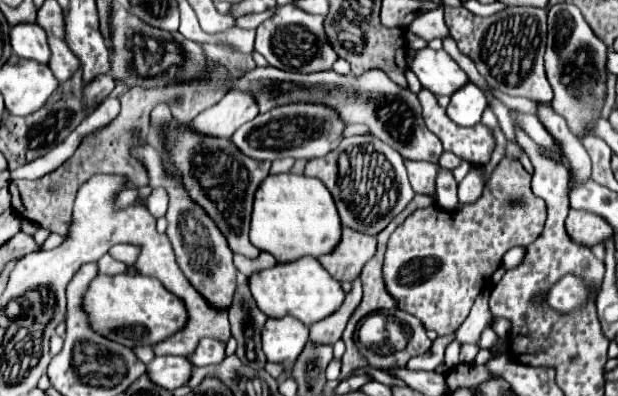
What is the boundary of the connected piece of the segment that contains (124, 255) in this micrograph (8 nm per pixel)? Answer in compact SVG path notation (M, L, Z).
M113 245L111 249L109 249L109 255L111 257L117 257L117 259L121 259L123 263L127 263L127 265L133 265L135 263L135 259L137 259L137 247L131 247L131 245Z

